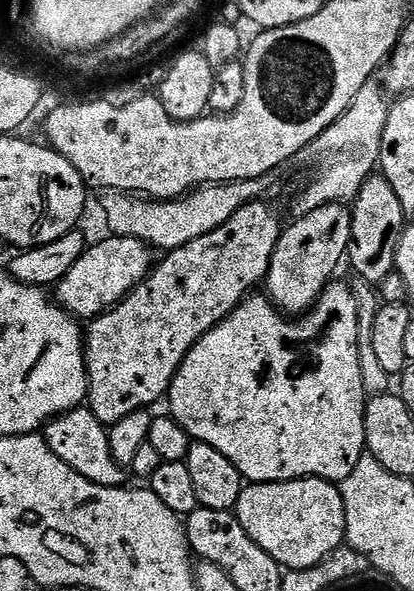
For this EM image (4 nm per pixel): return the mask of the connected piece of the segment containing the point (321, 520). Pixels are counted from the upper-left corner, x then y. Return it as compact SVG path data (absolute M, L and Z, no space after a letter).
M318 477L246 484L237 500L235 515L249 538L289 571L315 567L319 559L327 559L331 551L346 544L340 488Z

